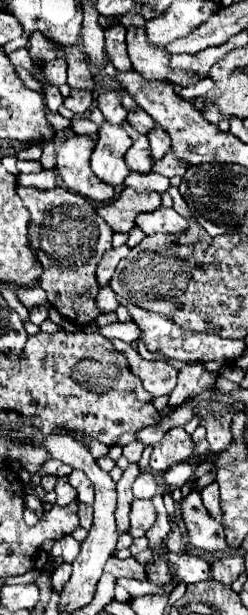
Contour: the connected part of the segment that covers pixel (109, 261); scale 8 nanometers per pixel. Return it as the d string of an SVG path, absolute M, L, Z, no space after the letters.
M124 244L124 246L120 246L120 248L110 248L110 250L102 256L102 260L100 260L100 264L98 264L98 270L96 270L96 278L98 278L98 284L100 284L100 286L106 286L106 284L110 282L114 270L116 270L116 266L118 266L118 262L122 260L122 256L128 256L128 252L130 252L130 248Z

